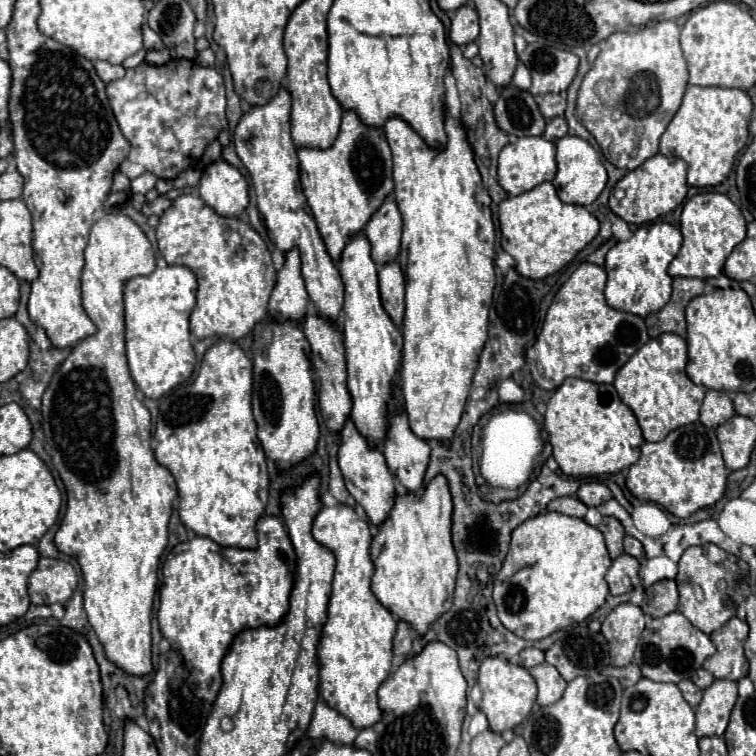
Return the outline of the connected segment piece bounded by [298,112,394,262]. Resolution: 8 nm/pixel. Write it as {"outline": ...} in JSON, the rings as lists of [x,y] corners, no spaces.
{"outline":[[[354,112],[342,116],[340,134],[328,150],[298,150],[302,190],[312,208],[320,236],[334,262],[340,260],[344,246],[352,236],[364,230],[382,200],[394,192],[392,154],[382,128],[370,128]]]}

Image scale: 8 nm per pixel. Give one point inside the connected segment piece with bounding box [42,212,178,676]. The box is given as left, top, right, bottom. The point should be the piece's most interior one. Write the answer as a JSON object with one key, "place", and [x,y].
{"place":[120,500]}

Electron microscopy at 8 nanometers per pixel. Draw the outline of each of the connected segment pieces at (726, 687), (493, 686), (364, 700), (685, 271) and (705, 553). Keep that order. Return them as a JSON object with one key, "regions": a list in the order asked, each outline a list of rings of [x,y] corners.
{"regions":[[[[714,680],[714,684],[704,690],[702,702],[696,708],[696,736],[722,736],[736,698],[736,682]]],[[[490,656],[482,660],[478,672],[478,686],[482,688],[482,696],[484,696],[480,710],[486,714],[492,732],[504,732],[518,726],[530,714],[536,702],[536,682],[530,676],[530,672],[498,656]]],[[[336,504],[332,508],[320,508],[312,524],[312,536],[336,558],[332,594],[326,610],[328,620],[322,626],[318,642],[320,696],[330,708],[344,714],[354,728],[362,730],[382,718],[376,690],[392,668],[392,638],[398,622],[370,590],[374,564],[370,558],[372,532],[368,522],[354,508]]],[[[702,192],[692,196],[682,210],[680,230],[684,236],[682,248],[668,266],[670,276],[686,276],[686,278],[714,278],[724,270],[724,262],[730,256],[732,248],[746,238],[746,220],[740,208],[724,194],[718,192]]],[[[716,544],[690,546],[678,562],[676,584],[680,592],[680,612],[704,634],[712,634],[714,630],[722,628],[736,614],[740,602],[744,600],[740,590],[740,572],[748,572],[746,566],[746,562],[738,560],[736,556],[730,556]]]]}

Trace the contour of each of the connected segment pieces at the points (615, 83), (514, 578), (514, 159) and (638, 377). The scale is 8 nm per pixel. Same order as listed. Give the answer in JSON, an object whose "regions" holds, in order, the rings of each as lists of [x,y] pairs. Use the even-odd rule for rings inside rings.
{"regions":[[[[660,20],[642,26],[638,32],[614,32],[600,44],[600,54],[582,80],[576,100],[576,118],[596,138],[604,158],[620,170],[634,170],[658,154],[658,140],[682,104],[688,84],[688,68],[680,50],[680,26],[674,20]]],[[[546,512],[528,518],[514,530],[510,552],[494,580],[494,604],[498,608],[500,622],[520,638],[540,640],[560,628],[586,620],[606,602],[608,584],[604,580],[604,574],[610,564],[612,560],[608,556],[602,532],[584,520],[560,512]]],[[[542,136],[518,138],[516,142],[502,148],[502,152],[499,154],[498,182],[512,196],[528,192],[542,182],[550,182],[550,180],[554,180],[554,176],[556,176],[556,146],[554,146],[554,142],[544,140]]],[[[664,332],[658,338],[652,338],[648,344],[644,344],[634,356],[630,356],[630,360],[616,374],[614,388],[618,390],[620,400],[638,418],[642,434],[648,442],[664,440],[668,432],[672,432],[674,428],[698,420],[700,404],[704,400],[706,390],[702,386],[696,386],[686,376],[686,362],[686,340],[678,334]]]]}

